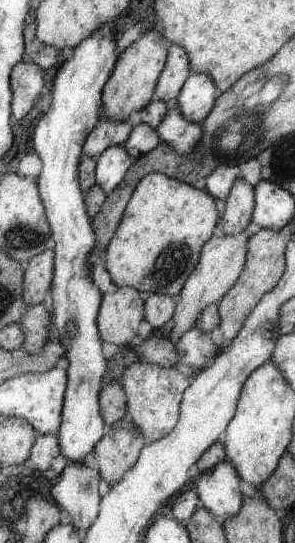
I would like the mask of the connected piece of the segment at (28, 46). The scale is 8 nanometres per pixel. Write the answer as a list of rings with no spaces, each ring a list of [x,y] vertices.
[[[35,21],[26,24],[23,31],[25,52],[22,61],[41,66],[42,69],[54,71],[61,62],[60,51],[51,45],[42,43],[35,34],[37,25]]]

